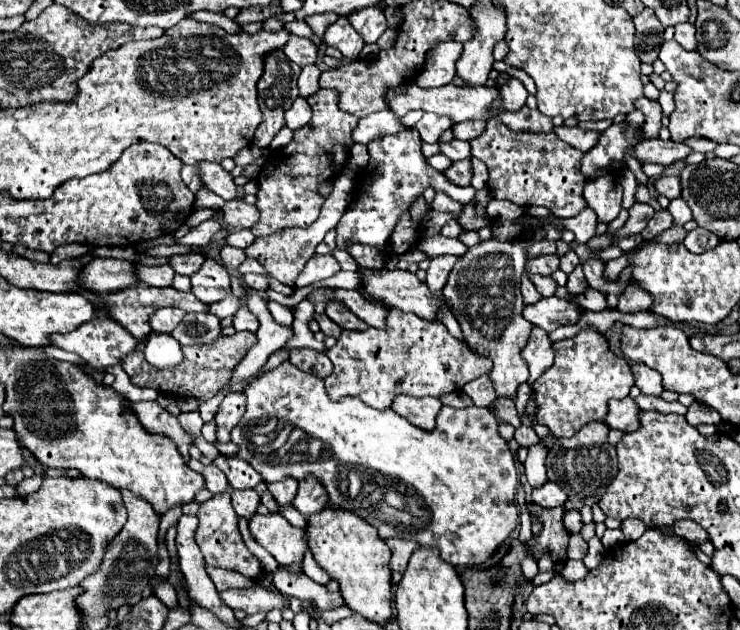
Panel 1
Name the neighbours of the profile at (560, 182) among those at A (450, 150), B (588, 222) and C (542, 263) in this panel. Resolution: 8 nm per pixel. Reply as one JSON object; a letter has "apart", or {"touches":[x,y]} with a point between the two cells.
{"A":{"touches":[469,149]},"B":{"touches":[568,217]},"C":"apart"}

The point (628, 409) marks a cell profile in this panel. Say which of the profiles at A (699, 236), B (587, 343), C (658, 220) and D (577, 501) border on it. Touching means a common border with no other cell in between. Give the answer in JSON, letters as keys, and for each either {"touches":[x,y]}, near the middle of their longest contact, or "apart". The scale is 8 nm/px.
{"A":"apart","B":{"touches":[609,400]},"C":"apart","D":{"touches":[606,424]}}

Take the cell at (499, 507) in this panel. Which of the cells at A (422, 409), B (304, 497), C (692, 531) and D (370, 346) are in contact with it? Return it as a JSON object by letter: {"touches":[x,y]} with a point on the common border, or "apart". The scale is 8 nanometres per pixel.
{"A":{"touches":[414,424]},"B":{"touches":[318,482]},"C":"apart","D":{"touches":[351,395]}}

